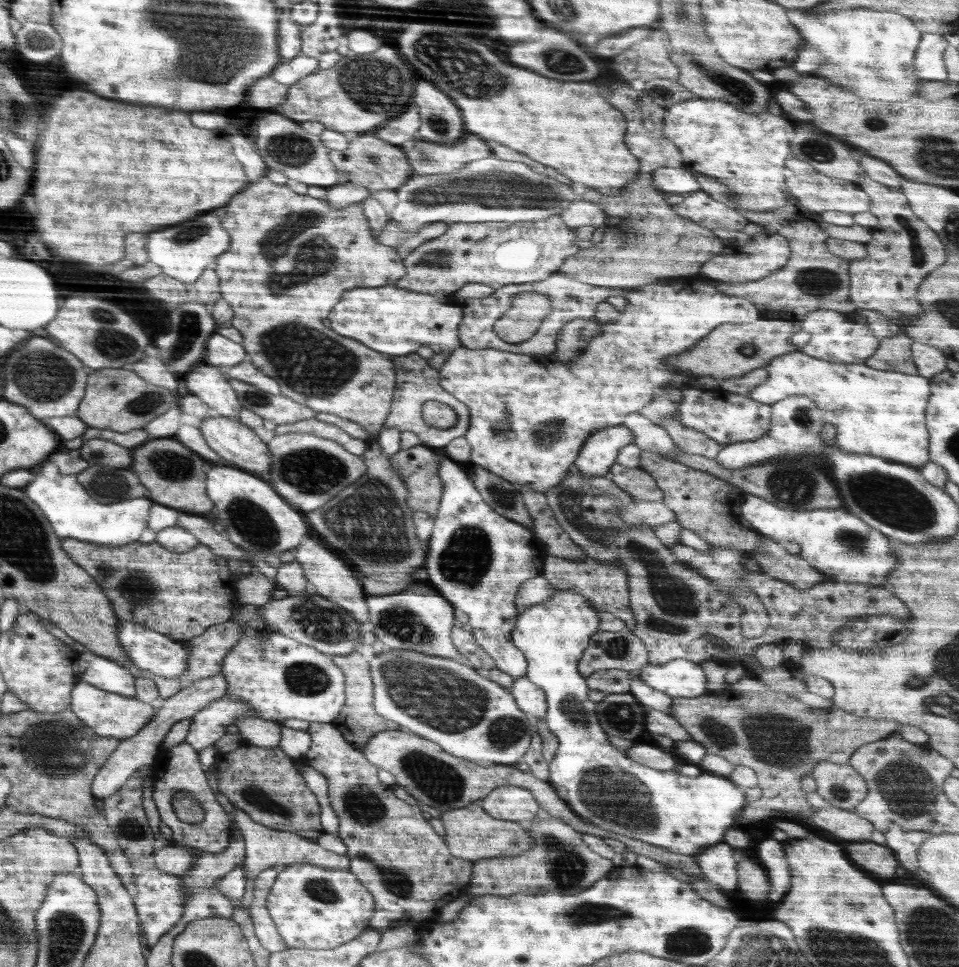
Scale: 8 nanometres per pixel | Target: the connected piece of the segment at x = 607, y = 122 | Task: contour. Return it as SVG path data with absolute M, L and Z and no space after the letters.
M448 34L448 66L414 66L426 80L436 84L448 94L462 110L464 126L468 132L484 138L492 138L498 144L514 148L536 162L556 168L560 174L574 182L582 182L586 189L598 190L602 194L618 194L624 184L636 178L638 158L630 154L624 144L626 120L620 110L612 108L600 94L598 86L590 82L558 82L536 72L510 66L500 62L492 50L478 44L462 34Z

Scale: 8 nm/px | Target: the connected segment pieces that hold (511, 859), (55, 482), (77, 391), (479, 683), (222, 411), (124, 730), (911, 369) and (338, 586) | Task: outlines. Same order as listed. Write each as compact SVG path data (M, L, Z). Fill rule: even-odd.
M550 817L546 821L536 821L528 829L533 846L518 856L499 856L482 858L473 864L466 894L443 906L438 914L438 921L451 921L463 908L477 896L494 895L507 897L517 892L537 893L560 891L579 893L592 886L597 880L608 875L613 863L592 852L582 841L583 834L572 829L566 822Z
M36 476L34 482L24 487L24 491L32 496L32 502L52 522L52 528L56 528L56 536L108 545L124 545L138 540L149 526L149 514L154 503L149 497L115 503L92 500L87 490L76 480L76 476L58 476L50 480L46 476Z
M36 336L32 340L28 340L24 346L12 349L10 356L6 358L4 376L8 376L8 386L4 392L4 398L10 402L16 402L16 404L24 404L38 420L52 418L52 416L70 416L78 411L80 401L85 396L88 375L92 371L88 365L84 365L74 354L61 348L57 342L54 344L48 338Z
M385 649L380 654L374 654L369 660L370 674L373 680L373 707L376 712L388 718L418 736L442 746L448 754L479 764L503 764L514 766L520 762L532 736L537 732L536 718L522 712L511 692L490 680L486 673L464 662L452 662L438 656L424 656L413 650Z
M198 364L184 375L189 393L198 396L215 416L238 418L241 404L228 383L228 377L220 374L216 366Z
M81 684L71 692L70 709L75 712L77 717L80 717L80 720L84 721L84 724L94 729L101 737L114 737L122 740L138 735L158 712L158 704L146 704L134 696L122 696L96 688L96 685Z
M906 333L888 339L881 338L874 355L870 356L863 364L875 368L875 370L918 375L916 365L912 360L912 344L912 339Z
M304 538L302 544L296 548L295 560L300 562L301 567L304 568L303 573L308 578L311 588L315 593L332 601L338 607L347 610L353 616L353 619L357 620L362 629L368 628L369 610L365 602L366 596L363 588L358 586L356 578L350 572L350 568L342 560L338 560L332 552L328 552L326 548L322 548L320 544L316 544L310 538Z

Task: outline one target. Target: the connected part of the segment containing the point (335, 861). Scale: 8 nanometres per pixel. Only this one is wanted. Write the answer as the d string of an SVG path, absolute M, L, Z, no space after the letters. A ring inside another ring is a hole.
M240 809L234 810L235 820L242 833L242 838L245 842L245 856L244 873L246 873L245 891L243 892L243 897L241 898L241 904L245 910L249 910L252 901L254 900L254 881L258 878L258 875L268 872L274 872L278 869L283 869L292 864L309 863L321 868L328 869L344 869L349 870L350 859L348 856L339 855L331 850L322 848L318 845L316 841L307 840L296 836L296 833L292 832L278 832L276 829L266 828L262 824L257 824L253 822L250 816L246 815L244 811Z

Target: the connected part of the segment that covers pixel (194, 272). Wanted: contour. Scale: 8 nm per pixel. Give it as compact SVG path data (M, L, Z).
M204 214L184 224L176 224L172 228L158 230L148 236L146 254L148 260L162 268L162 273L180 282L194 282L208 264L214 264L216 256L227 251L230 244L228 232L220 226L220 220L214 214Z

